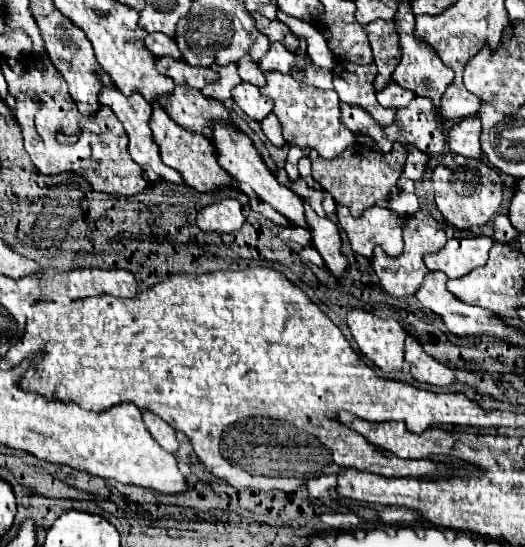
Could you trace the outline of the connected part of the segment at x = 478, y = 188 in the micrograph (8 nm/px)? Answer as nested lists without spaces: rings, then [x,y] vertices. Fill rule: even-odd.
[[[446,153],[432,169],[434,201],[448,225],[456,229],[472,229],[486,225],[502,203],[500,173],[480,159],[470,159],[458,153]]]

